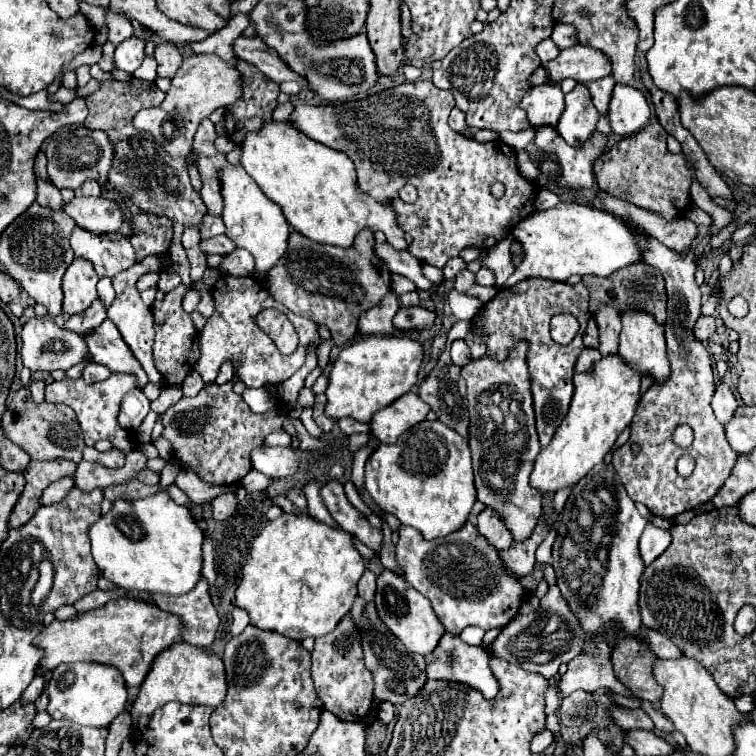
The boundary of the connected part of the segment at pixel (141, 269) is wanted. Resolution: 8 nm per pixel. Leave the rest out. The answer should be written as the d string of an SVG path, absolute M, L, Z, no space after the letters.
M160 255L154 257L146 257L140 263L136 263L132 269L126 269L124 273L118 273L116 277L112 277L114 289L116 289L116 297L112 301L112 305L108 307L108 319L112 323L116 323L118 331L122 333L126 345L132 349L134 357L140 361L142 369L146 371L150 383L154 385L163 386L164 377L161 373L156 373L154 361L152 361L152 341L154 341L154 321L152 321L152 311L141 299L140 292L137 289L136 283L144 273L152 273L152 271L160 271L162 267L162 259Z

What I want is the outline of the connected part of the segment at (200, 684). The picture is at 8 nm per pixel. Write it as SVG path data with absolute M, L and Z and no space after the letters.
M184 641L174 643L170 649L162 651L156 659L154 665L144 679L144 685L140 687L140 693L132 705L132 723L138 727L132 727L134 731L130 733L134 739L140 737L144 731L144 725L150 721L152 713L160 709L160 705L166 705L168 701L178 701L178 703L188 703L188 705L210 705L218 707L222 705L226 697L228 685L226 685L226 671L224 663L218 655L214 655L210 649L200 649L194 645L188 645Z

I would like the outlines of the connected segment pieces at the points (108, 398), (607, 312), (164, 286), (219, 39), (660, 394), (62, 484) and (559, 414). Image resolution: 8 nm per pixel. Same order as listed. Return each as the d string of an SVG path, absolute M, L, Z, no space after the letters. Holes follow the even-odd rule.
M112 373L106 381L100 383L84 383L80 379L62 379L62 381L54 381L50 385L46 385L46 401L50 403L66 403L74 409L76 419L80 423L80 429L84 433L84 441L86 445L94 445L100 439L108 439L116 449L128 453L134 447L130 445L130 433L124 431L116 417L118 417L118 409L120 409L120 401L122 397L130 391L136 389L136 377L132 377L132 373Z
M604 305L604 309L600 309L600 313L596 313L596 323L600 329L600 347L598 351L602 355L610 355L618 351L618 335L620 335L620 313L616 313L616 309L612 309L610 305Z
M166 271L160 274L158 287L164 293L167 293L181 284L181 278L177 273Z
M236 13L224 29L212 33L208 39L200 43L190 43L190 49L194 53L212 53L232 63L234 61L234 39L238 39L246 27L248 27L248 15Z
M646 237L642 241L642 249L642 261L654 265L666 279L668 319L664 323L664 331L668 343L670 377L660 385L652 385L642 395L634 425L630 427L630 439L626 445L614 451L612 465L632 501L644 503L654 515L674 517L708 503L720 491L720 485L724 485L724 481L730 477L738 461L738 453L728 445L724 437L724 425L720 425L712 413L712 393L716 389L716 383L712 375L710 353L706 345L702 341L696 341L696 337L692 335L702 307L700 287L694 279L694 253L688 251L686 255L680 255L652 237ZM680 423L686 423L694 429L694 443L682 451L670 439L674 427ZM634 443L638 443L642 449L638 457L634 457L630 451L630 445ZM686 451L690 453L690 457L694 457L696 469L690 477L680 477L676 473L676 461Z
M60 479L60 481L52 483L52 485L42 493L40 503L42 503L42 505L56 503L56 501L60 501L60 497L64 497L64 493L68 493L72 487L74 487L74 481L72 481L72 479Z
M528 279L496 293L496 297L488 305L484 305L482 313L472 321L472 331L482 335L482 339L488 345L488 355L496 359L504 359L508 355L508 349L512 349L518 339L530 341L528 367L530 367L530 379L532 379L536 427L538 427L542 447L548 445L560 421L568 413L572 391L574 391L572 387L574 363L580 351L584 349L582 333L590 317L592 315L588 313L588 289L582 283L568 285L568 283L556 283L556 281L544 281L544 279ZM558 313L570 313L580 323L580 331L570 345L554 343L550 337L550 319Z

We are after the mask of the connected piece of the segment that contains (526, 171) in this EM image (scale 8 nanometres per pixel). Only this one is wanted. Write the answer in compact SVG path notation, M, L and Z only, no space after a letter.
M526 150L517 151L516 155L517 166L520 173L529 180L536 180L539 175L539 169L531 161Z

